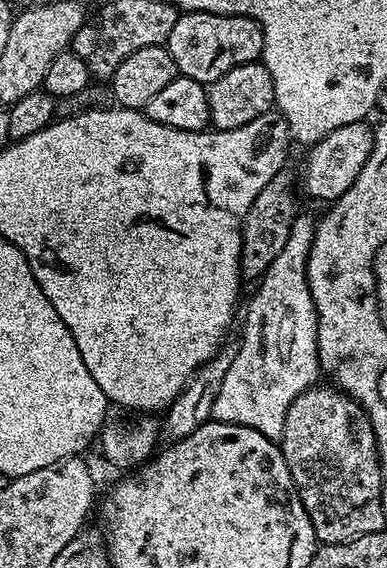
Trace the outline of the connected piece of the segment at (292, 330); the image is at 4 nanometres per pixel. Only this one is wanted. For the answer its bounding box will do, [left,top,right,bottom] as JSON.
[211,215,322,442]

